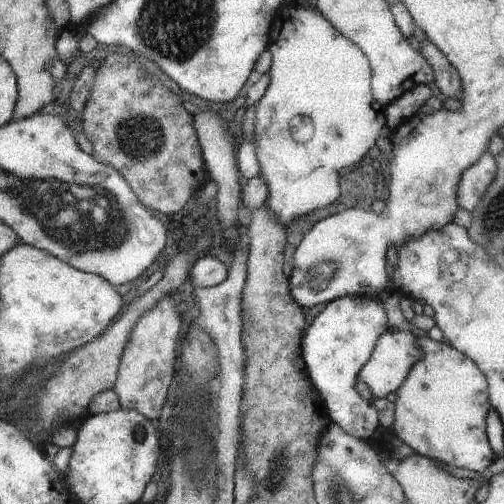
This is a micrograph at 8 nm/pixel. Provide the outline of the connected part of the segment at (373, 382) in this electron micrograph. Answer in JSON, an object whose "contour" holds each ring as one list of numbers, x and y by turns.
{"contour":[[390,327,390,330,378,339,370,360,367,360,357,376,358,380,368,384,373,397,384,399,404,382,409,368,414,364,414,361,417,361,423,355,423,352,415,345,415,338,416,336,409,331,399,331]]}

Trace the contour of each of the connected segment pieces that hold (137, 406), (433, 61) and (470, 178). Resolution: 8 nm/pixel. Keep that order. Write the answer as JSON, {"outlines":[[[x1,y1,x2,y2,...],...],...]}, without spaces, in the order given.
{"outlines":[[[162,295,150,310,137,318,125,342,113,386,122,409,135,410,148,420,158,420,176,370,176,347,181,323,171,295]],[[428,39,419,46,415,44,422,56,426,58,435,74,433,88,444,98,463,98,461,78,457,68,454,68,448,59]],[[488,152,463,170,456,189,459,207,472,212,483,197,483,192,486,192,488,185,494,180,497,170,496,161]]]}

